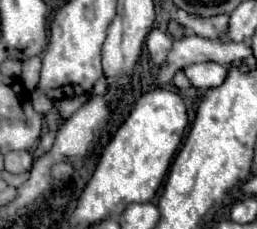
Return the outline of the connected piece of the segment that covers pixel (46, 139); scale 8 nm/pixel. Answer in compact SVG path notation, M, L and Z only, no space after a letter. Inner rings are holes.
M45 131L45 133L41 135L41 143L39 143L37 151L35 151L35 157L41 157L45 151L51 149L51 145L53 145L53 141L55 141L55 135L57 135L57 131Z

